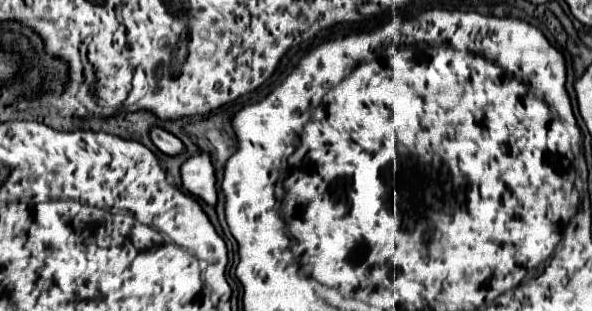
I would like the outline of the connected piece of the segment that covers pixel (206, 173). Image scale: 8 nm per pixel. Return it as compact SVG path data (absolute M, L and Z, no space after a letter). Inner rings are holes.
M200 151L198 155L188 157L180 165L180 175L182 175L182 187L188 193L202 197L210 205L216 205L216 177L208 153Z

